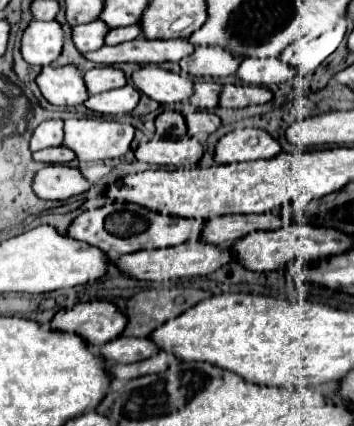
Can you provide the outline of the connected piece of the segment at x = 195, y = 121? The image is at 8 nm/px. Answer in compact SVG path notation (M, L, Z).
M191 111L185 115L187 121L187 133L197 135L197 133L213 133L219 127L219 117L207 111Z

